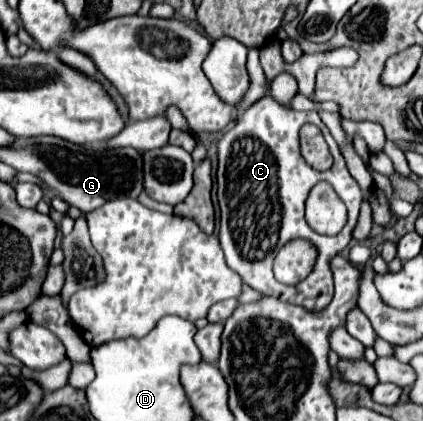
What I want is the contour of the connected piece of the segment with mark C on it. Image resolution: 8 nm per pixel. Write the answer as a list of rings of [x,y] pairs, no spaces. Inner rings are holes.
[[[272,96],[260,98],[260,102],[244,110],[236,124],[218,140],[216,182],[220,206],[218,240],[226,254],[226,264],[260,294],[280,298],[282,302],[296,304],[306,310],[324,310],[334,296],[334,282],[332,272],[328,270],[328,258],[342,252],[350,244],[352,228],[356,226],[358,210],[362,204],[362,190],[350,176],[340,148],[320,116],[316,112],[296,112],[288,106],[278,104]],[[306,122],[318,126],[326,144],[330,146],[334,164],[326,172],[310,168],[300,154],[298,130]],[[318,182],[328,182],[348,208],[348,222],[336,236],[316,234],[304,220],[304,202],[308,198],[308,192]],[[294,236],[306,236],[318,250],[318,256],[316,266],[308,274],[308,278],[304,278],[296,286],[286,286],[276,282],[276,278],[272,276],[272,262],[276,252]]]

